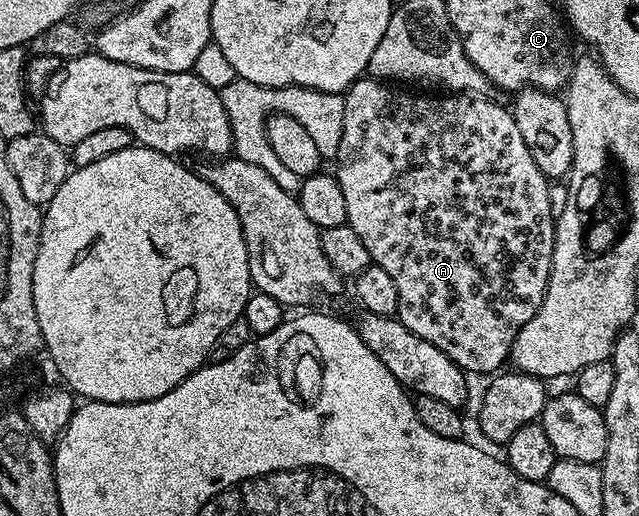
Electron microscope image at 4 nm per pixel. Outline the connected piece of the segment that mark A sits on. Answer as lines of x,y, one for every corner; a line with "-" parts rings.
371,77
357,79
343,92
343,96
342,141
334,160
334,174
338,185
342,185
342,194
346,196
348,226
358,233
362,245
366,245
369,260
394,277
394,286
398,288
396,315
400,323
406,325
410,333
418,333
422,341
438,345
438,349
442,349
442,353
453,359
465,373
488,377
499,372
509,362
512,343
518,337
522,325
526,325
526,321
538,313
544,294
548,291
557,221
554,207
552,211
552,195
548,192
550,180
538,169
538,165
534,165
534,157
530,157
530,149
526,149
526,141
522,141
522,133
511,110
505,104
503,107
487,99
489,96
484,93
448,93
441,97
436,93
413,93
408,89
397,89

